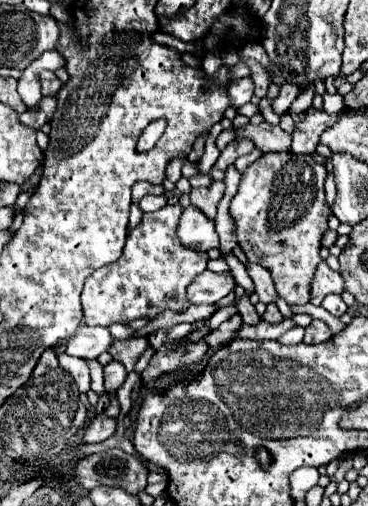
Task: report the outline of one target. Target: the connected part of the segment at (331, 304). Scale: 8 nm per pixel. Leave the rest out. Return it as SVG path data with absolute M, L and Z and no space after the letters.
M328 294L328 296L324 298L322 306L324 306L332 316L342 316L342 314L348 310L348 306L344 304L344 300L342 300L338 294Z

